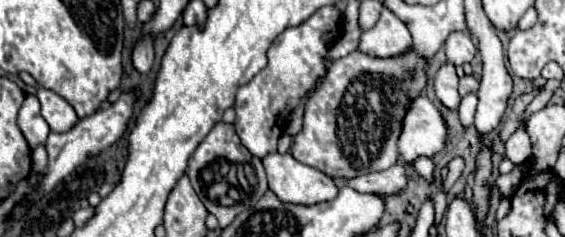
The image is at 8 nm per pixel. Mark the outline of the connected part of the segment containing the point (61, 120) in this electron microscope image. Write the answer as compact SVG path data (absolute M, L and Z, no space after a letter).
M21 72L18 76L24 83L36 88L36 96L42 104L42 116L48 122L52 132L68 132L78 122L78 116L74 114L74 108L60 94L56 94L54 90L42 88L26 72Z

